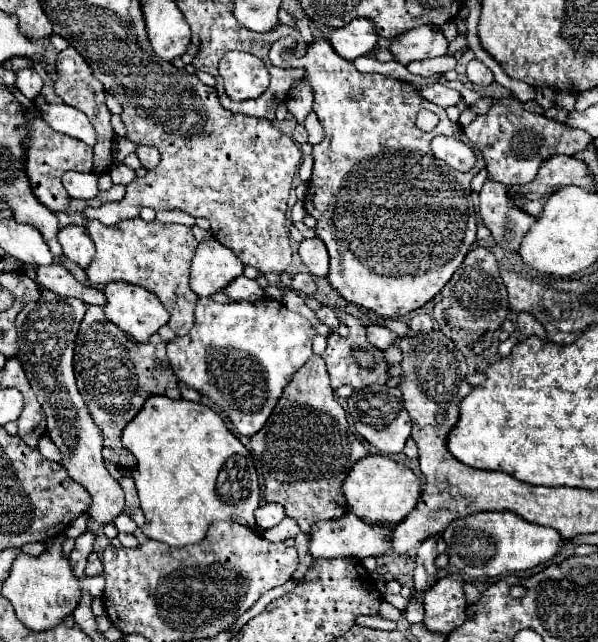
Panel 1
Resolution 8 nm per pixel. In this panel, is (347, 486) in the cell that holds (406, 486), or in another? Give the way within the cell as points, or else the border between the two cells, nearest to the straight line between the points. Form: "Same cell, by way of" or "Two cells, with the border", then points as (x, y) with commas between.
Same cell, by way of (377, 485)

